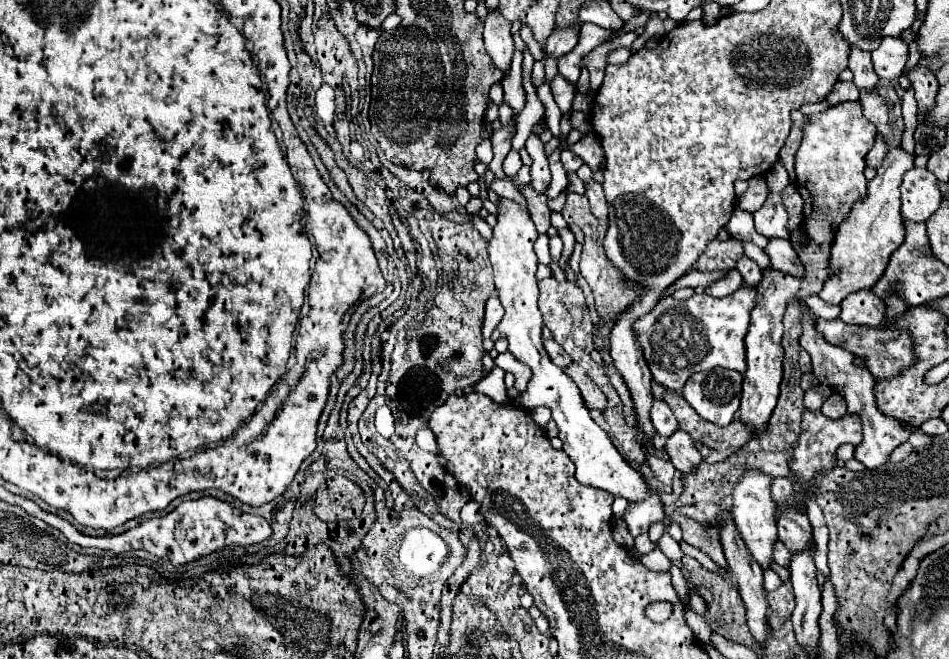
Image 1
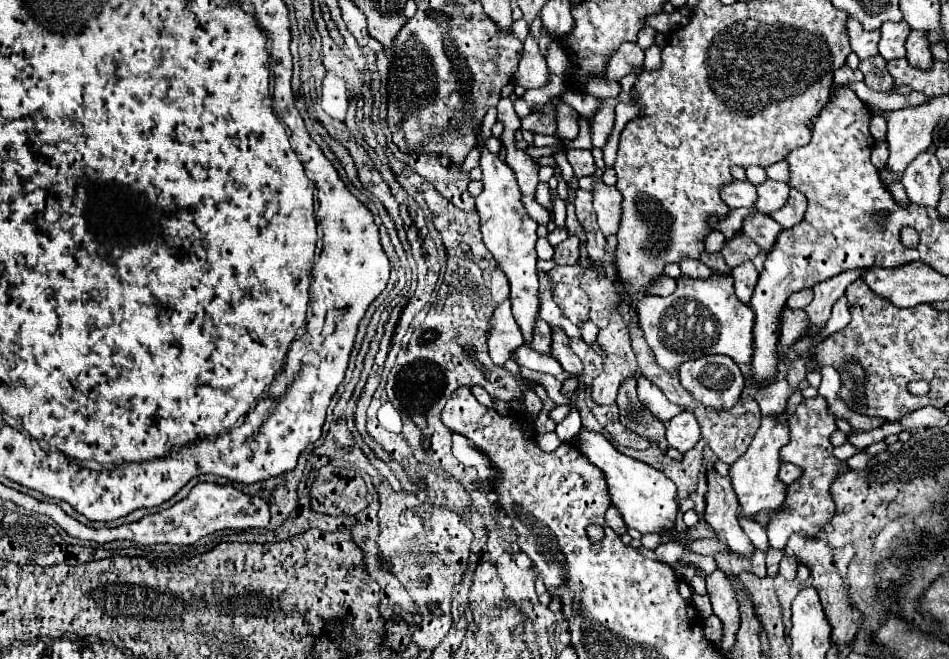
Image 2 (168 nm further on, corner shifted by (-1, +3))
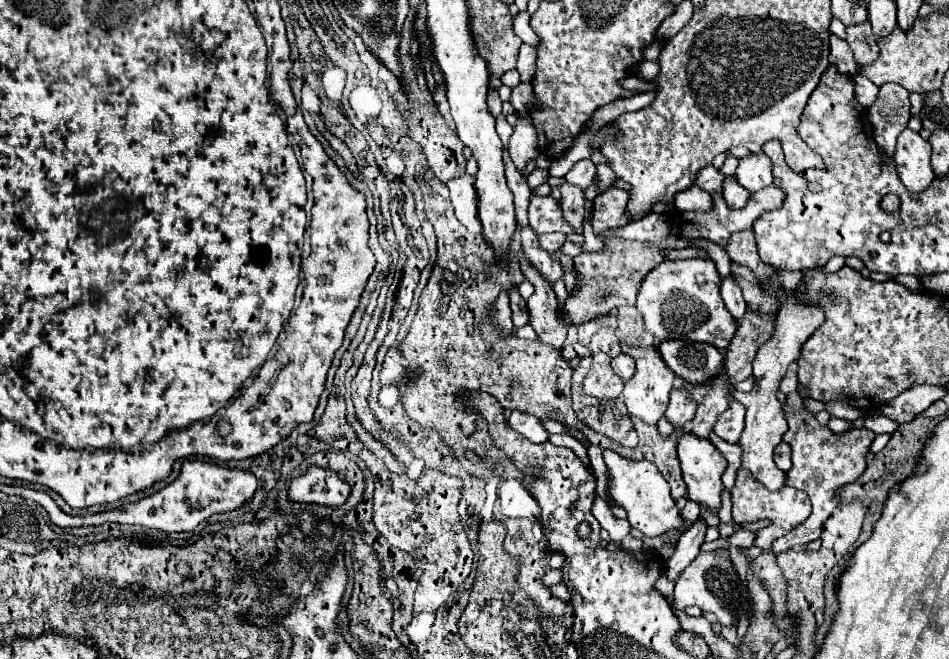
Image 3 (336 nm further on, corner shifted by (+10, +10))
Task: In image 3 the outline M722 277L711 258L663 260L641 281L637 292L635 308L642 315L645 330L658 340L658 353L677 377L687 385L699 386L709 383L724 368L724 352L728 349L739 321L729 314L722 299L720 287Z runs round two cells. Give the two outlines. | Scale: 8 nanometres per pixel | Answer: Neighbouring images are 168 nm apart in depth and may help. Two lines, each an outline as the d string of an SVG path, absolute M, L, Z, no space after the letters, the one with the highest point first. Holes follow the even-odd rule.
M711 258L663 260L641 281L634 306L642 315L645 330L653 335L655 340L682 339L707 343L721 352L725 352L737 333L739 321L729 314L727 306L725 306L720 292L721 283L722 277Z
M682 339L660 340L657 350L673 374L690 386L715 380L724 368L724 352L707 343Z

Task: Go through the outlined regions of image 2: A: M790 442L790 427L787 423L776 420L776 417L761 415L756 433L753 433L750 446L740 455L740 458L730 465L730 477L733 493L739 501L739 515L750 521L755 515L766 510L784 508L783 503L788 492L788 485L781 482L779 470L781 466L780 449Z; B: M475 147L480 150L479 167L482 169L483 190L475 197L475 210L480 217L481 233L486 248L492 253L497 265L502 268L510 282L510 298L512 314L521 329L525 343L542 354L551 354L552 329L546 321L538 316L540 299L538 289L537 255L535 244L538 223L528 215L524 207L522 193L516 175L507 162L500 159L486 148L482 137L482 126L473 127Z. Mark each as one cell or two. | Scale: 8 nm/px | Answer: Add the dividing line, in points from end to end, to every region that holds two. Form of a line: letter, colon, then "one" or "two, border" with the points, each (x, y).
A: one
B: two, border (538, 316), (533, 322), (529, 344)

